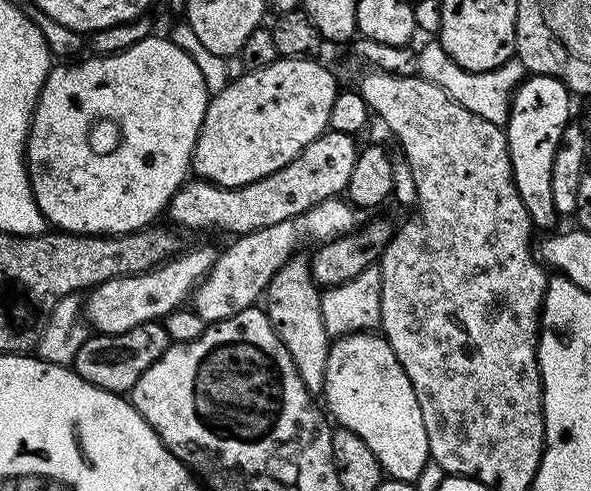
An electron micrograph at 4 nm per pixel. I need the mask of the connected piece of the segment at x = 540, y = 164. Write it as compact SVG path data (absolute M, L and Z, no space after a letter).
M530 75L513 93L511 113L505 125L516 190L534 227L538 231L545 230L541 232L551 232L558 227L559 215L551 191L551 167L555 150L571 121L570 99L571 92L560 78Z

